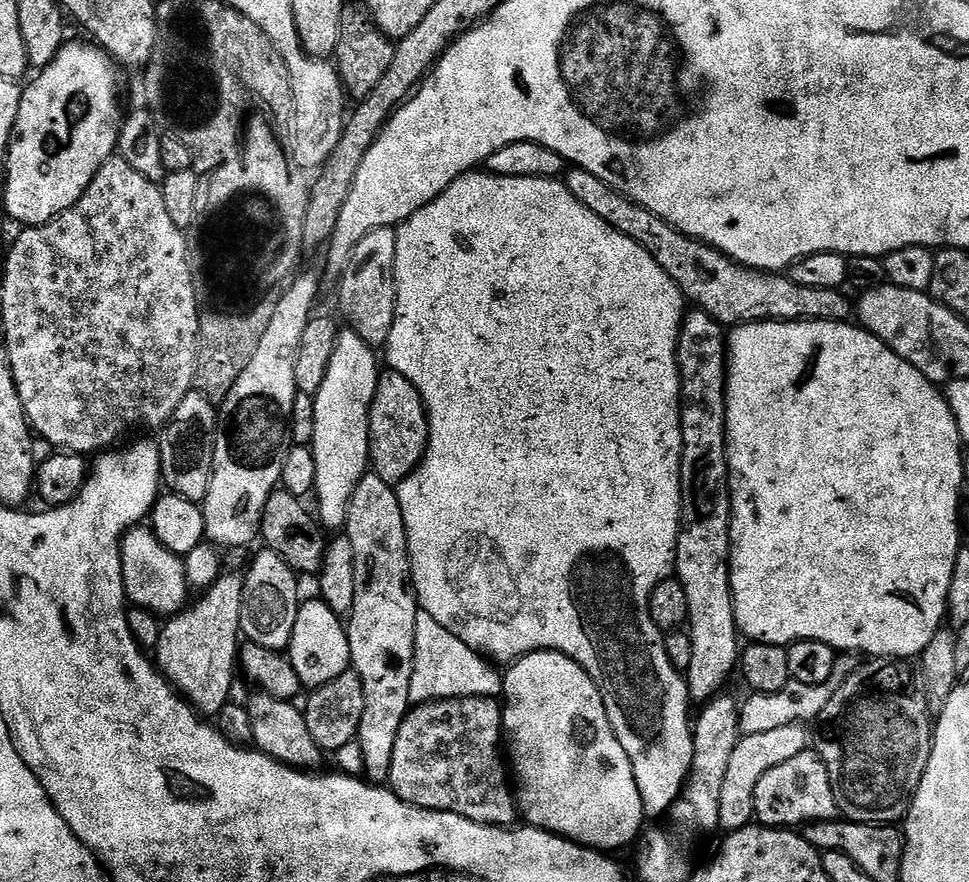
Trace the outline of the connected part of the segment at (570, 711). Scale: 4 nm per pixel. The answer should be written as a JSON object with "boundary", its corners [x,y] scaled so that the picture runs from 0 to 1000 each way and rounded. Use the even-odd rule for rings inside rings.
{"boundary":[[[556,738],[531,749],[519,769],[519,833],[523,851],[524,848],[528,851],[526,866],[531,883],[533,880],[537,883],[537,890],[534,888],[530,893],[536,924],[540,929],[542,925],[548,938],[560,939],[571,948],[581,948],[620,968],[632,968],[635,961],[644,961],[652,951],[655,954],[666,938],[663,900],[654,882],[654,868],[650,868],[646,850],[642,850],[642,841],[638,841],[638,832],[630,823],[621,787],[609,764],[584,741]]]}

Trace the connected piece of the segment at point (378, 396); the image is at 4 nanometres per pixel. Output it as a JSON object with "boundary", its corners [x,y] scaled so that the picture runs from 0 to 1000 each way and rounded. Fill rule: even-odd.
{"boundary":[[[404,420],[391,423],[389,441],[381,463],[381,523],[383,534],[394,546],[414,549],[433,529],[442,508],[442,466],[431,442],[415,424]]]}

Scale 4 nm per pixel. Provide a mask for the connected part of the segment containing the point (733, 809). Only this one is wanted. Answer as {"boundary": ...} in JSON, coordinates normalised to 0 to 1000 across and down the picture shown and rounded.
{"boundary":[[[829,821],[803,823],[803,828],[791,828],[791,832],[765,833],[762,846],[757,846],[757,856],[753,858],[753,868],[749,873],[749,882],[745,889],[745,918],[743,920],[743,939],[748,944],[761,943],[777,933],[778,896],[782,891],[786,878],[807,864],[811,859],[819,859],[819,855],[835,851],[835,827]]]}

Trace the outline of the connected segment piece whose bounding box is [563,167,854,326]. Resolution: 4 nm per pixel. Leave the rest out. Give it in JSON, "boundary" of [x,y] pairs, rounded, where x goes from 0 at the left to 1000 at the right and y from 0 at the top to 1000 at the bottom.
{"boundary":[[[591,189],[587,200],[581,201],[582,209],[605,234],[605,238],[617,243],[621,252],[634,256],[646,270],[654,270],[670,286],[691,311],[691,315],[702,325],[711,341],[719,350],[733,356],[742,367],[763,370],[766,367],[783,367],[785,363],[851,363],[852,365],[875,365],[881,358],[881,345],[874,340],[868,328],[843,329],[833,324],[824,324],[812,312],[799,308],[783,308],[771,304],[768,299],[757,297],[749,288],[727,277],[722,272],[704,265],[692,259],[683,247],[671,243],[663,234],[646,224],[641,218],[635,218],[621,202],[613,202],[605,193]]]}

